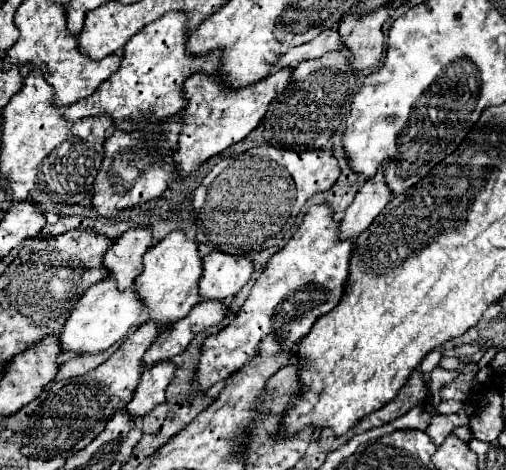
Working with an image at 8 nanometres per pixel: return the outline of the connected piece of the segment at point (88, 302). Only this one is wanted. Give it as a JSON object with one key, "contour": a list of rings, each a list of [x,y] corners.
{"contour":[[[106,277],[104,281],[92,285],[76,303],[74,311],[68,315],[64,327],[56,335],[62,353],[74,355],[96,355],[110,349],[114,343],[122,341],[126,335],[136,331],[146,321],[146,311],[142,301],[134,295],[134,291],[120,293],[116,289],[116,281]]]}

